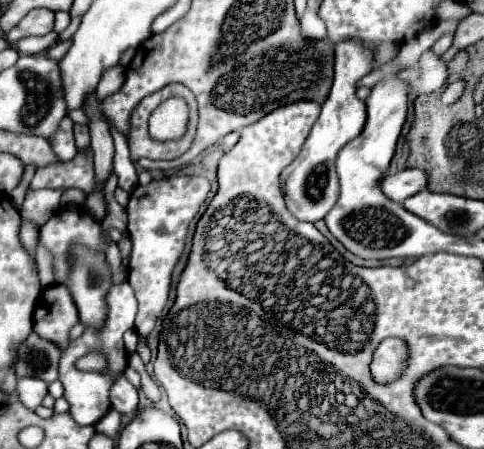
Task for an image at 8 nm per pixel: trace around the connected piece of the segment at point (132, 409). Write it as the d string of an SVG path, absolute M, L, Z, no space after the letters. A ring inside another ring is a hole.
M115 374L111 384L111 406L121 414L133 416L139 408L139 396L135 386L125 378L125 374Z

